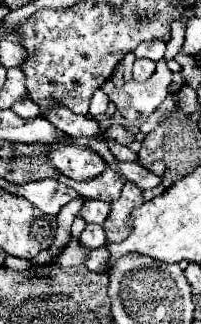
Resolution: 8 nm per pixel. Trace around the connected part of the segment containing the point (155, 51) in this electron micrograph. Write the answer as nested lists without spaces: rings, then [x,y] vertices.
[[[151,40],[151,42],[143,42],[135,48],[135,58],[149,58],[153,62],[161,60],[163,54],[165,54],[165,42],[161,40]]]

